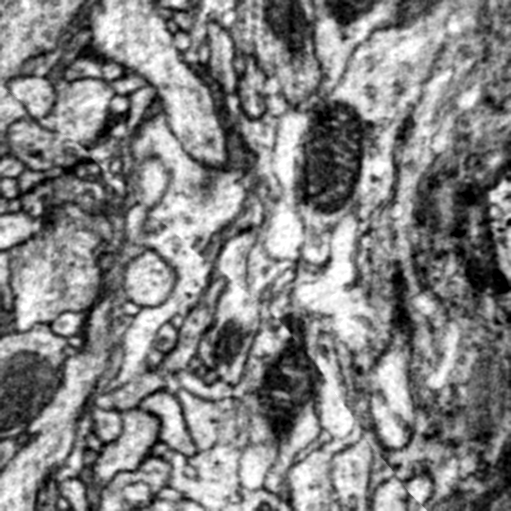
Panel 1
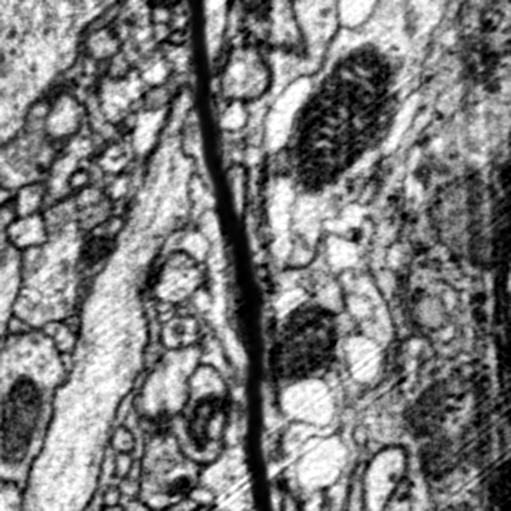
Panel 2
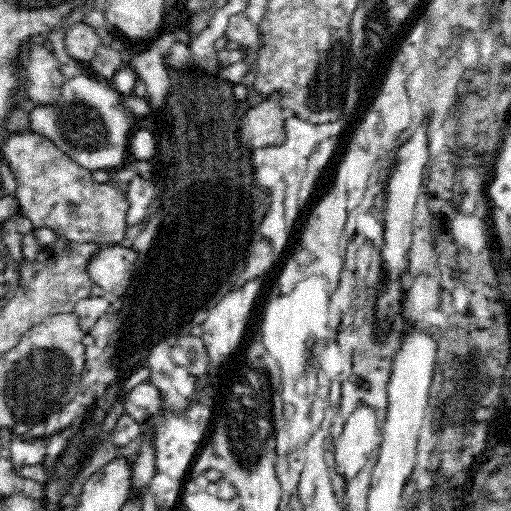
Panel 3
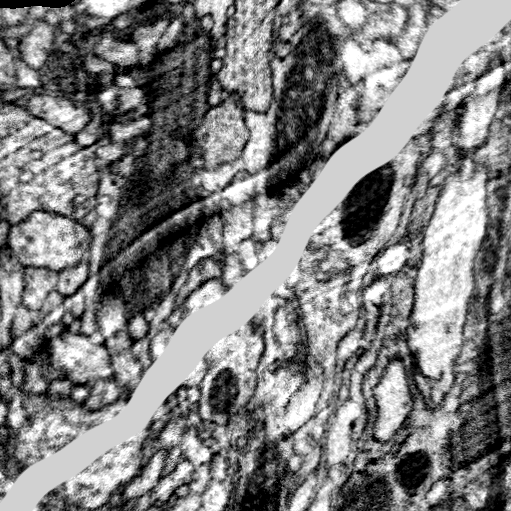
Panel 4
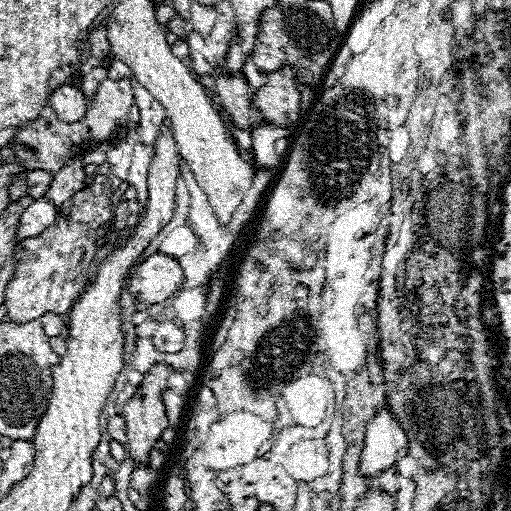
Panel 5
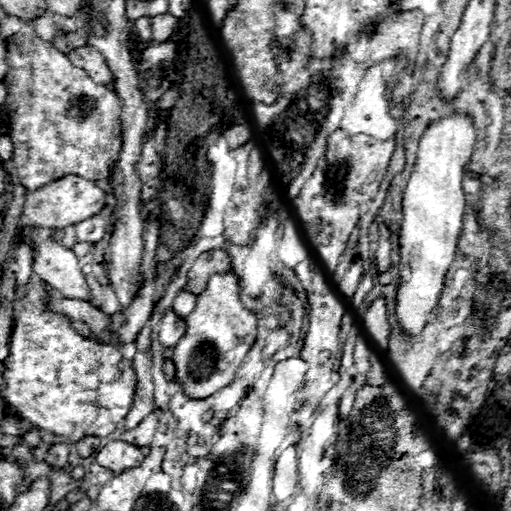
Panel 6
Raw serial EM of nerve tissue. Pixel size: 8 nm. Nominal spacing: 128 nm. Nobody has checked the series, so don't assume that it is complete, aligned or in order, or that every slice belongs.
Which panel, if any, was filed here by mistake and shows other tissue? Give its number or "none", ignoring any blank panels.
none

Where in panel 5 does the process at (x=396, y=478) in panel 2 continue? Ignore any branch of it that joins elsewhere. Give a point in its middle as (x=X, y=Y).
(x=386, y=444)

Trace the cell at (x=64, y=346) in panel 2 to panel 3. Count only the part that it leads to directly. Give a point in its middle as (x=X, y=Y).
(x=89, y=309)

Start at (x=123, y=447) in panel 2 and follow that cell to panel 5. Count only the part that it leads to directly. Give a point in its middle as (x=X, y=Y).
(x=116, y=428)

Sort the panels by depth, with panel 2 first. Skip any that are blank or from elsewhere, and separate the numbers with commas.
2, 5, 1, 3, 4, 6

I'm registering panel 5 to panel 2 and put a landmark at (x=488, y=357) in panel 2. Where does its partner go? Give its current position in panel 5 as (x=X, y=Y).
(x=475, y=352)

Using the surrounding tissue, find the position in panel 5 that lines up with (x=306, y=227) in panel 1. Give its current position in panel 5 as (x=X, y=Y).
(x=295, y=234)

